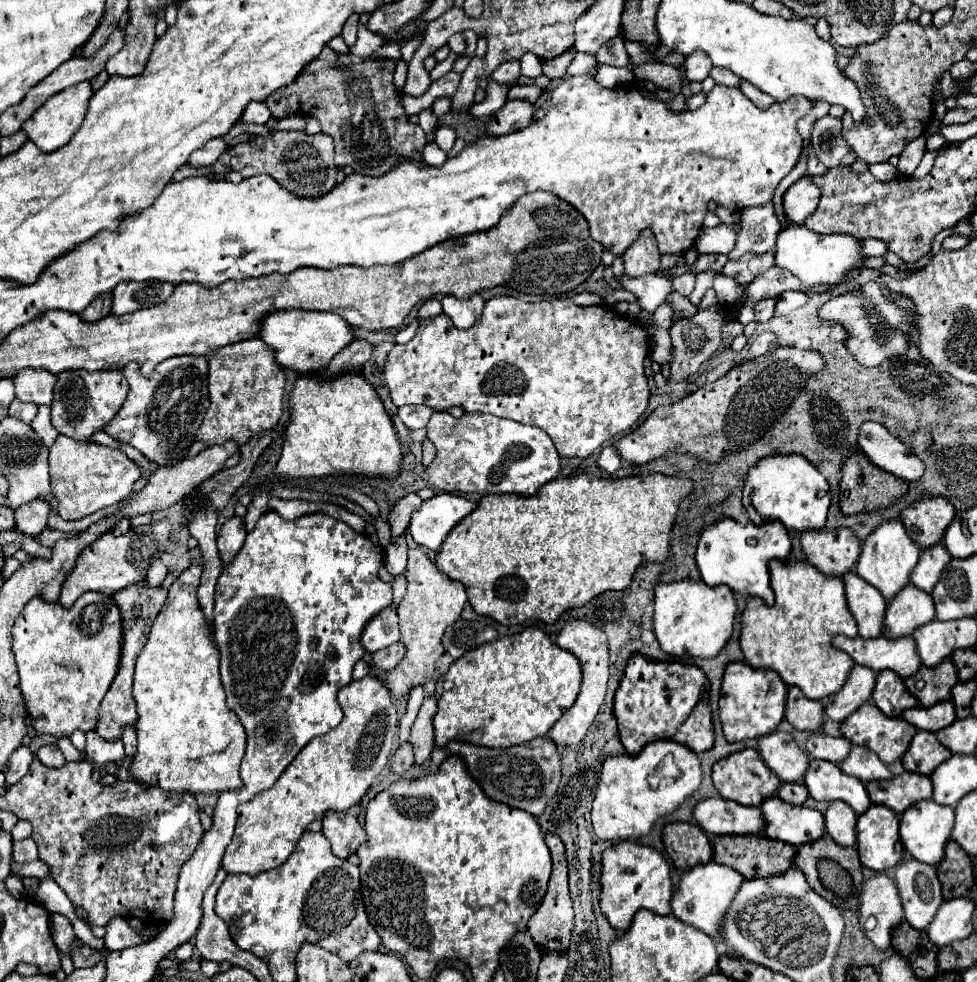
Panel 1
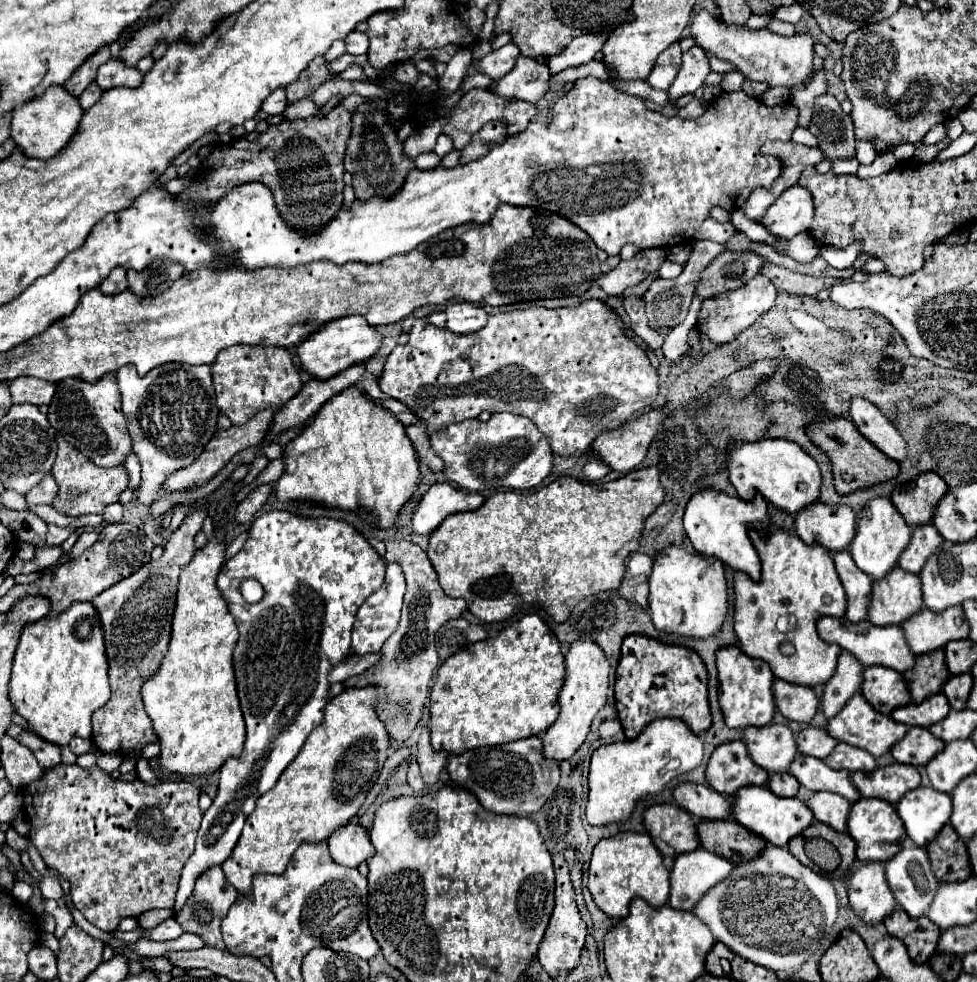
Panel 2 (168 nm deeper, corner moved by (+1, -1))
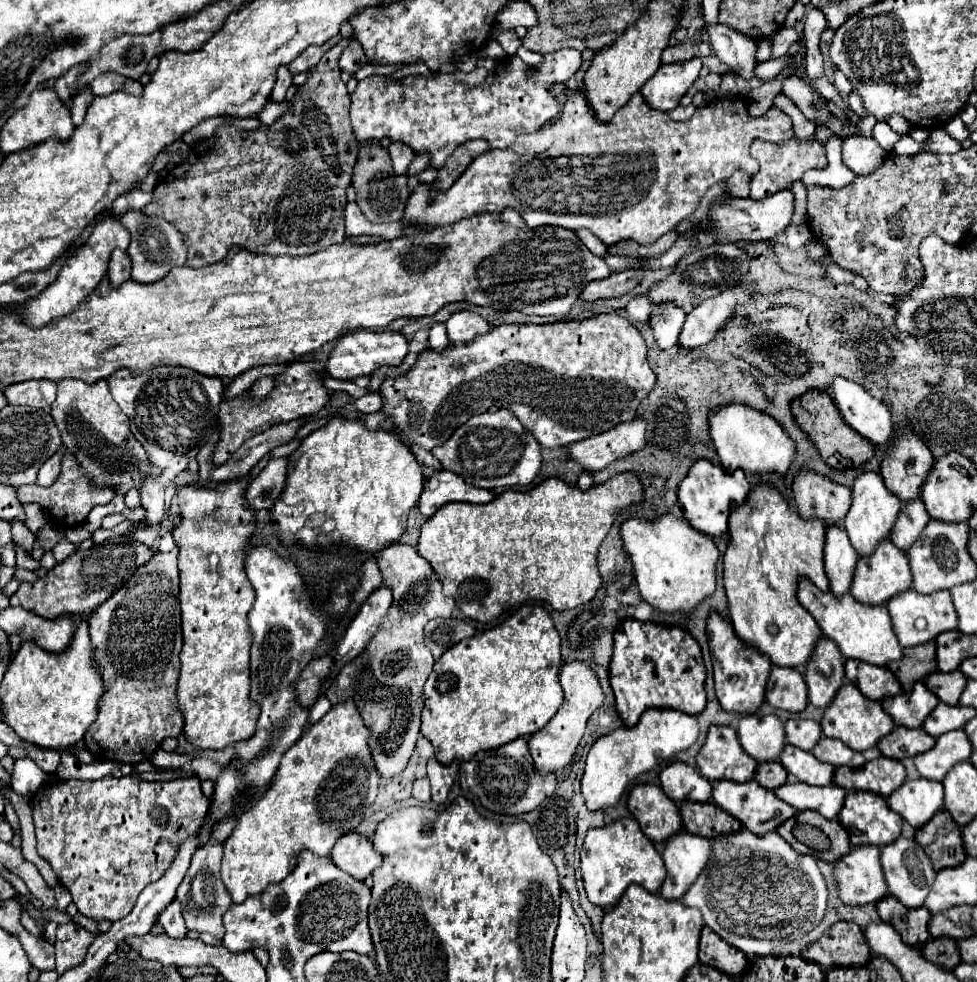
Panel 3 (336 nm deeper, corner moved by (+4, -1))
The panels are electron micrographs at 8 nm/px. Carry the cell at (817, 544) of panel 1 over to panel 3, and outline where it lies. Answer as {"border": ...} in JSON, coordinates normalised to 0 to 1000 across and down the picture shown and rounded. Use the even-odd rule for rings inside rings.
{"border":[[[819,480],[811,494],[813,514],[821,529],[839,529],[845,537],[862,537],[864,526],[870,518],[870,498],[852,492],[845,486]]]}

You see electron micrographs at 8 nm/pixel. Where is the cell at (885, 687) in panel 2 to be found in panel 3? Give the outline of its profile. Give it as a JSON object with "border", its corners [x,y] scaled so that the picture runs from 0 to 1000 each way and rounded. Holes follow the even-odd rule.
{"border":[[[866,673],[866,689],[890,714],[905,714],[923,704],[911,681],[899,681],[899,677],[886,677],[884,673]]]}

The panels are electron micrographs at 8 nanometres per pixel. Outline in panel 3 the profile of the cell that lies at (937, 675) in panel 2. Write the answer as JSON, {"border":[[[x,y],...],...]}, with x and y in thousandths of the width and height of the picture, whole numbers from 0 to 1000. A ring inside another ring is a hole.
{"border":[[[950,653],[948,657],[938,657],[938,659],[925,661],[923,673],[915,673],[909,679],[923,696],[923,702],[929,706],[938,693],[944,693],[946,689],[950,689],[952,685],[956,685],[960,681],[958,655]]]}

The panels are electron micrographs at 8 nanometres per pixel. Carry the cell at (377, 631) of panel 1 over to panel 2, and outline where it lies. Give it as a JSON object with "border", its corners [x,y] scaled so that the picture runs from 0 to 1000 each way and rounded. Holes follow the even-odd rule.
{"border":[[[398,573],[396,575],[394,594],[390,596],[390,600],[386,604],[376,608],[376,612],[365,622],[363,636],[361,636],[361,653],[359,653],[359,663],[361,665],[376,667],[376,665],[388,665],[390,663],[390,659],[396,653],[396,649],[400,645],[404,645],[404,641],[408,636],[412,604],[415,604],[415,586],[412,586],[412,581],[404,573]]]}

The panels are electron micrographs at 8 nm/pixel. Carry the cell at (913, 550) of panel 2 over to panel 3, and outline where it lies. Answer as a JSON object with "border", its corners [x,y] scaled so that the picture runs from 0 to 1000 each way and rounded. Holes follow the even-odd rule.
{"border":[[[944,508],[929,510],[923,516],[923,522],[919,524],[919,535],[915,535],[915,545],[911,545],[911,551],[919,559],[929,561],[931,555],[936,555],[940,547],[946,543],[950,531],[952,531],[952,524],[948,522]]]}

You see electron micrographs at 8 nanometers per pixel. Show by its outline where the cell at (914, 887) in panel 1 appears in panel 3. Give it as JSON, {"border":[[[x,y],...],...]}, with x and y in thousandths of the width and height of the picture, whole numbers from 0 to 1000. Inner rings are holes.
{"border":[[[919,852],[919,856],[915,856],[911,860],[905,860],[901,865],[901,875],[903,875],[905,895],[909,899],[911,911],[915,911],[929,926],[944,924],[950,909],[952,909],[952,901],[956,899],[956,893],[958,893],[958,887],[954,885],[954,879],[952,879],[950,871],[946,869],[946,865],[938,856]]]}

